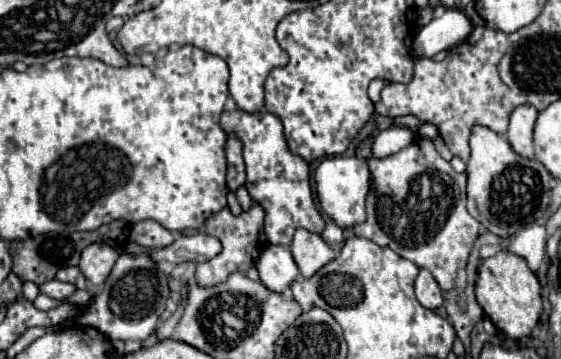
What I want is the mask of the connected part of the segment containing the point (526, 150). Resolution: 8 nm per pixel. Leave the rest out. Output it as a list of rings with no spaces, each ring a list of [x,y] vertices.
[[[518,106],[512,116],[510,116],[510,128],[506,132],[506,140],[514,148],[518,156],[524,158],[534,158],[534,148],[532,148],[532,130],[536,122],[538,110],[534,106]]]

